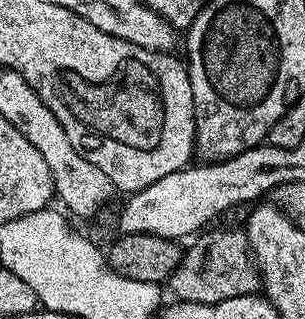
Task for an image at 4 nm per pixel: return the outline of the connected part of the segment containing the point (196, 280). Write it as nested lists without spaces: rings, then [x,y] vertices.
[[[241,229],[213,230],[198,234],[190,242],[194,243],[184,248],[179,265],[167,280],[167,287],[173,290],[174,300],[183,303],[218,303],[231,297],[255,295],[262,290],[263,276],[249,250],[249,236]]]

